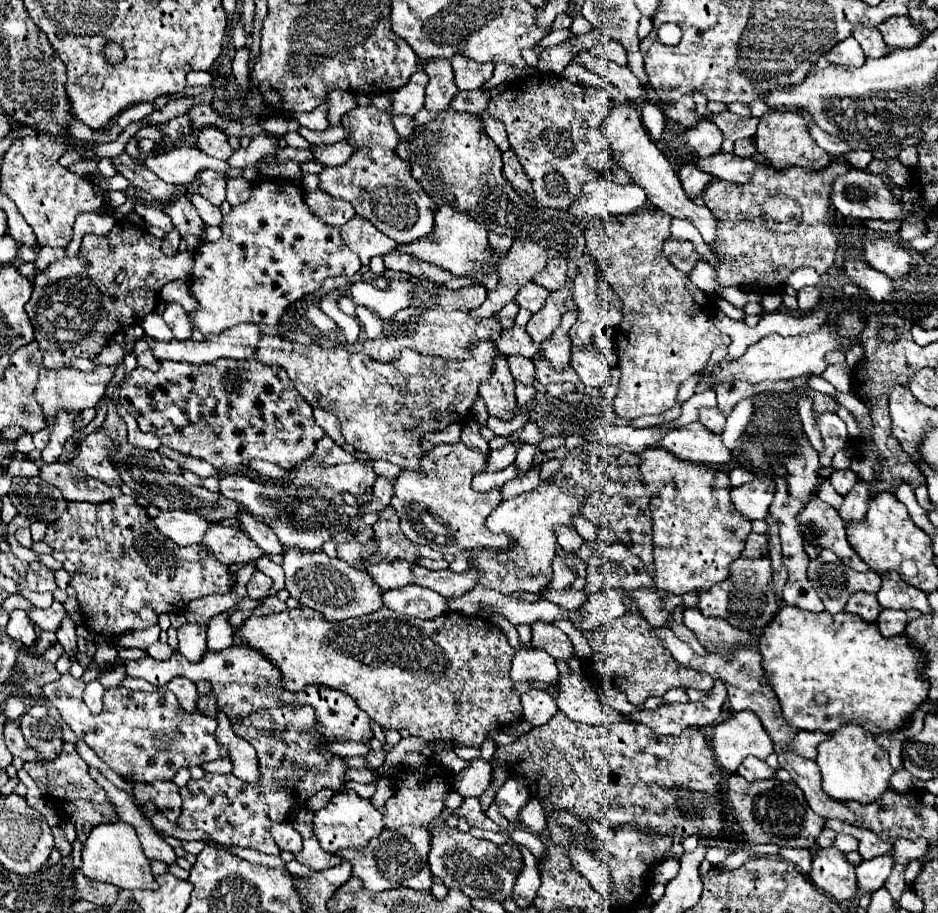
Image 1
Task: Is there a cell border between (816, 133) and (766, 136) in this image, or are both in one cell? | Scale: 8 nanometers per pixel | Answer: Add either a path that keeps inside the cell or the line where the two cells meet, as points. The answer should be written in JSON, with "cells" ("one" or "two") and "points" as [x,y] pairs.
{"cells":"two","points":[[775,111],[788,111],[802,116],[807,122],[807,129],[810,131],[810,136],[814,139],[814,142],[831,157]]}

